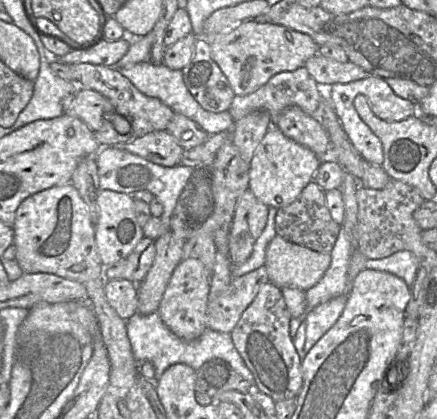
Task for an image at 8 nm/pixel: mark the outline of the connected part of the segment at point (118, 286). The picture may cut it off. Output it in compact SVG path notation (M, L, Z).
M127 279L107 281L105 295L120 318L127 320L138 312L137 284Z

